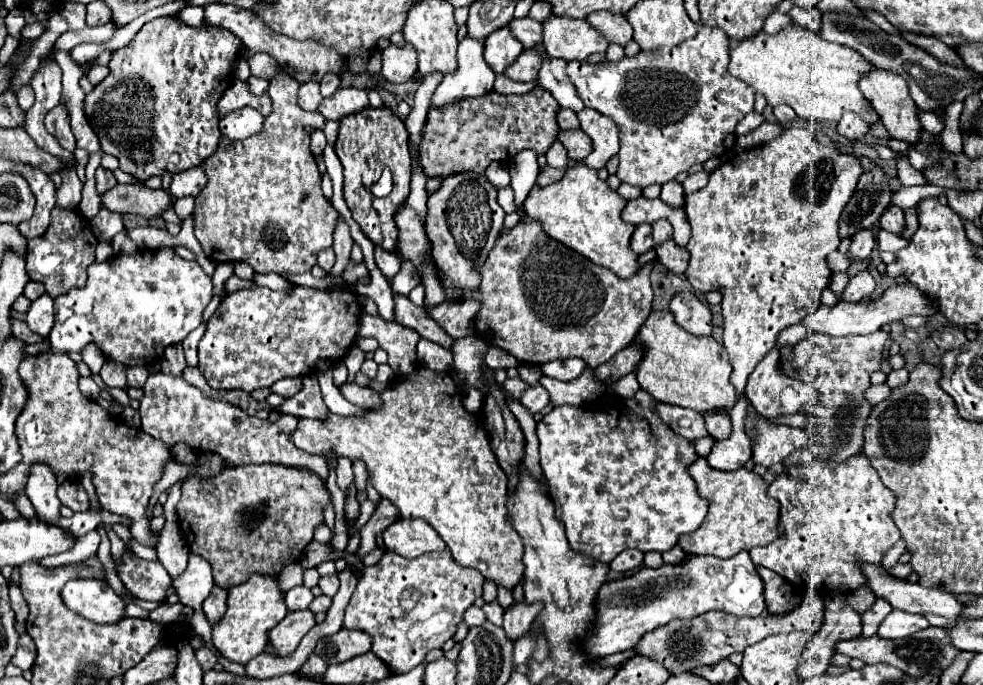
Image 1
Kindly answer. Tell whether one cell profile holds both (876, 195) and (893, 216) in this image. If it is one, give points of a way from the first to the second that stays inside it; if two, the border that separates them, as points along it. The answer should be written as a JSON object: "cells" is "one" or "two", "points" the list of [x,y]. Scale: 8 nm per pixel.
{"cells":"two","points":[[877,228],[879,218],[883,215],[885,208],[888,208],[890,205],[892,205]]}

